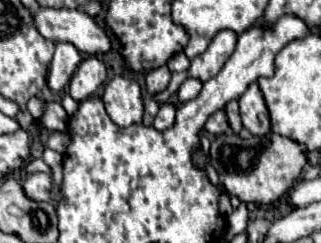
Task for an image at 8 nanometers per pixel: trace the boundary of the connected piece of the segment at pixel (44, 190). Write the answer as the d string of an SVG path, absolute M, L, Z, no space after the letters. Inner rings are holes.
M34 172L32 176L28 176L22 184L26 196L30 196L30 200L37 202L50 201L50 194L53 187L53 179L50 174L44 172Z

